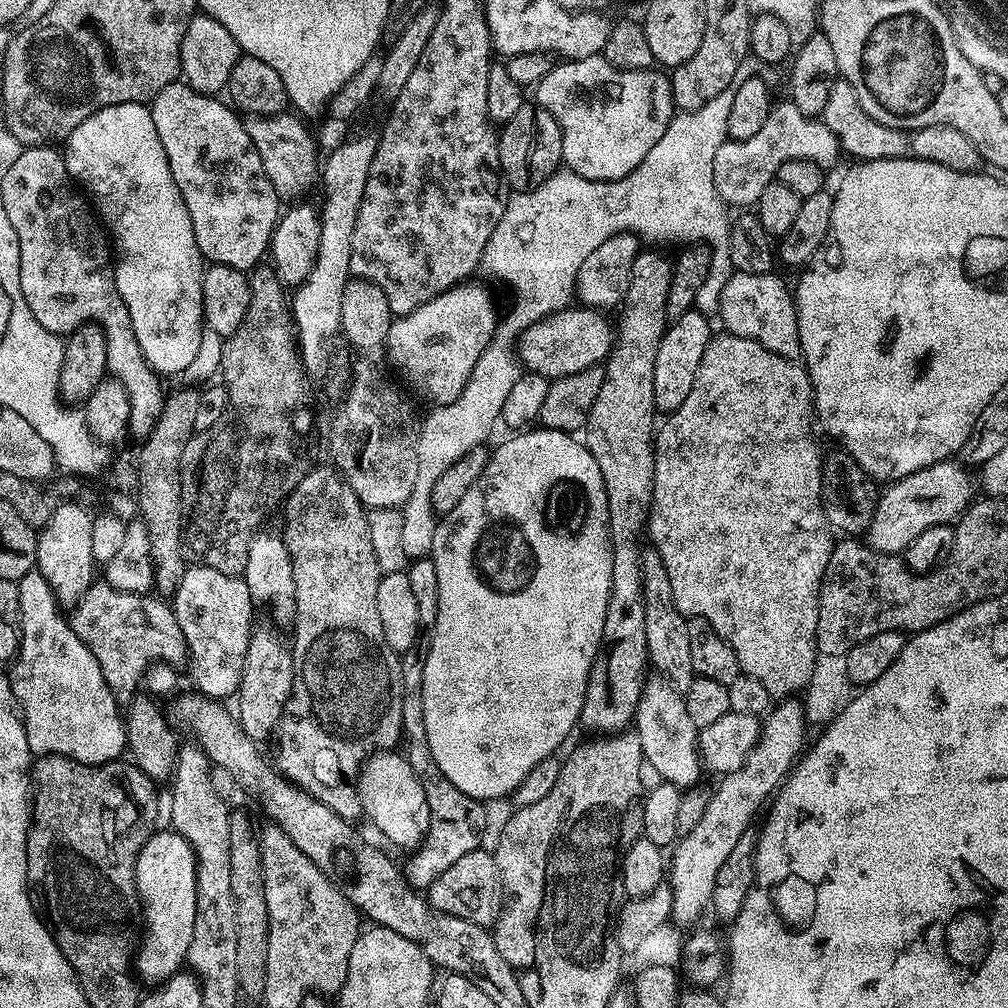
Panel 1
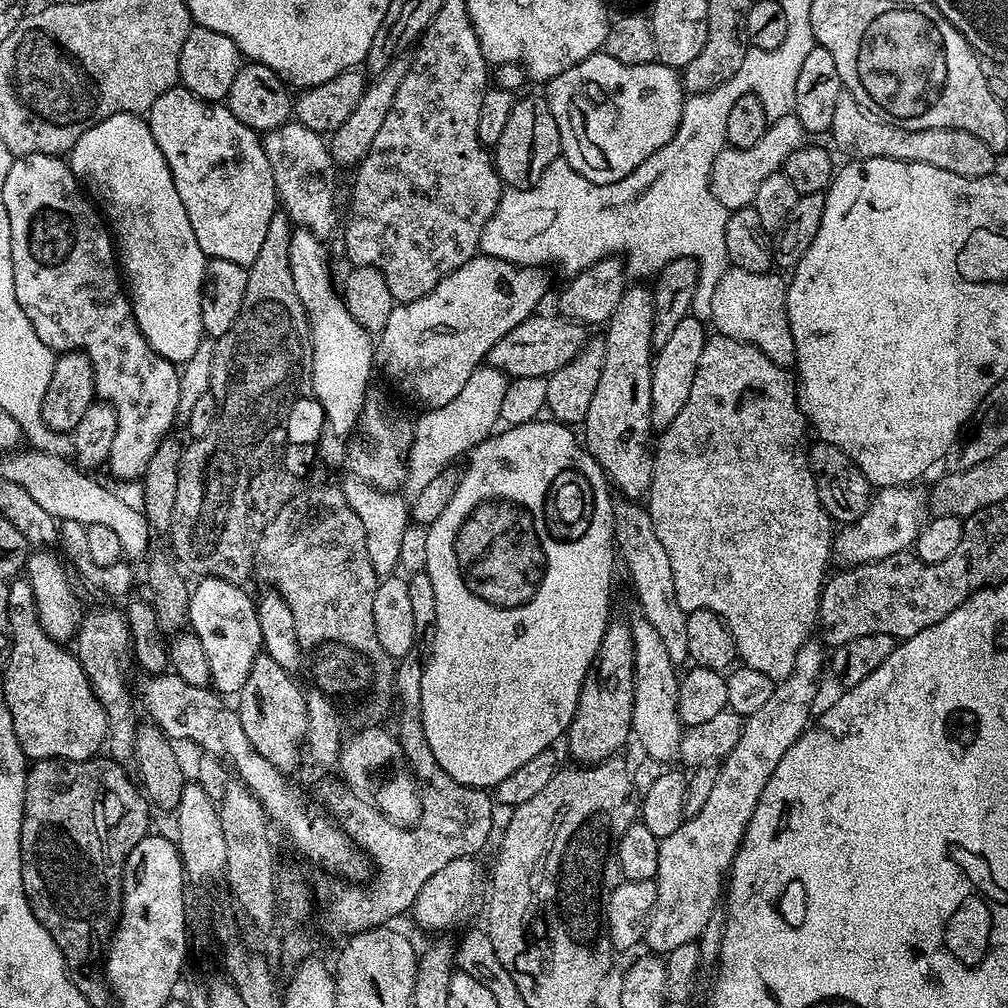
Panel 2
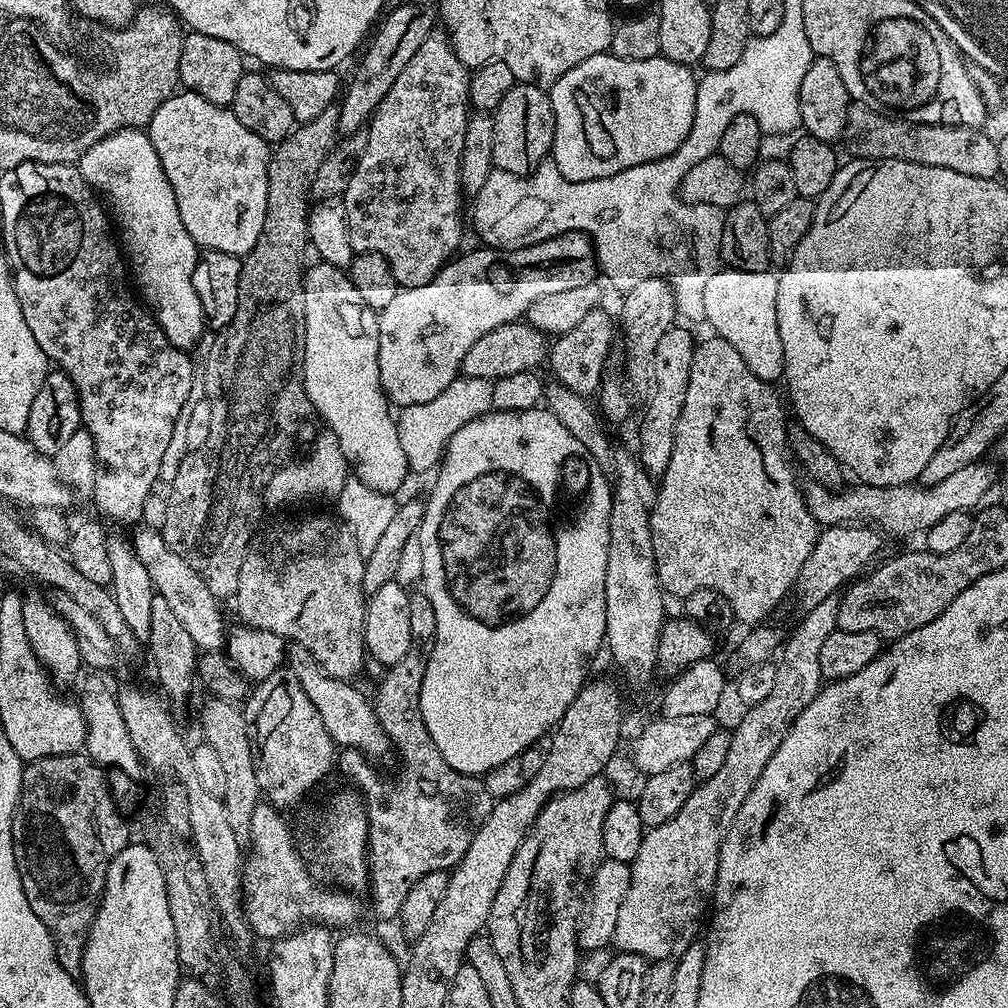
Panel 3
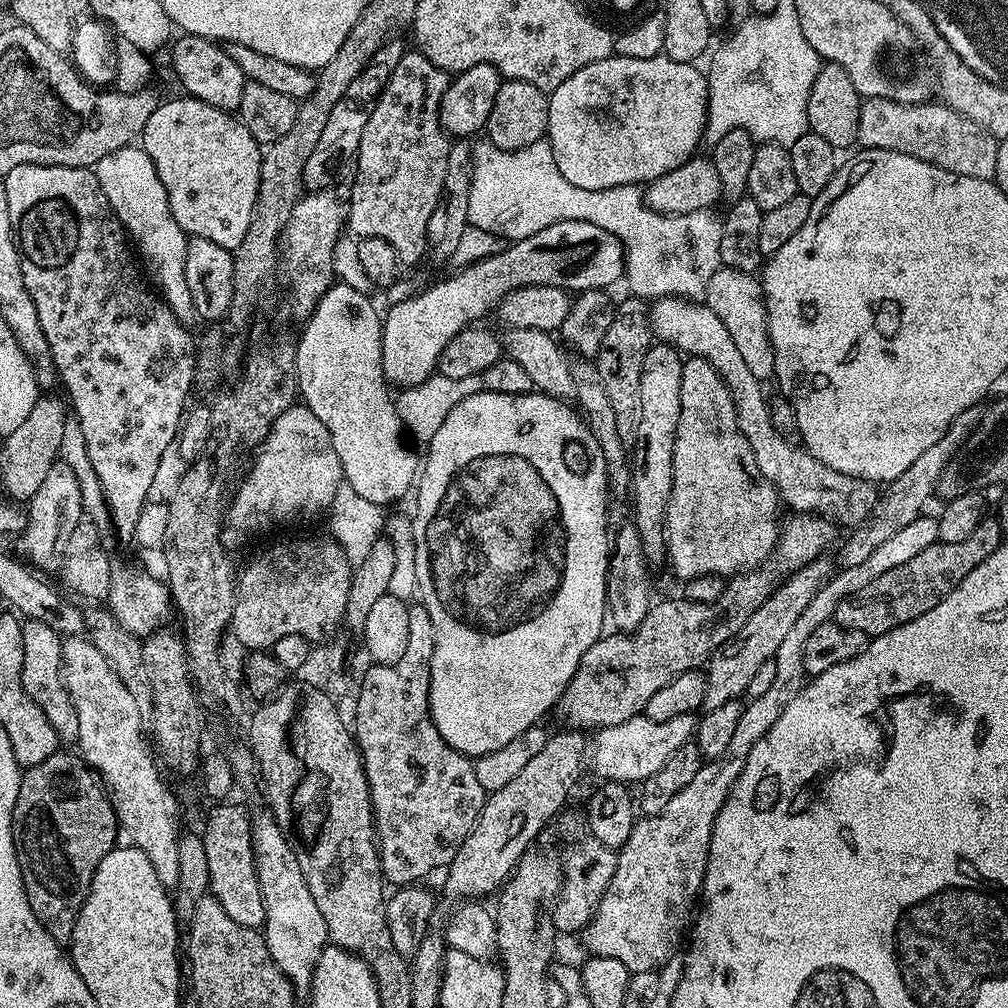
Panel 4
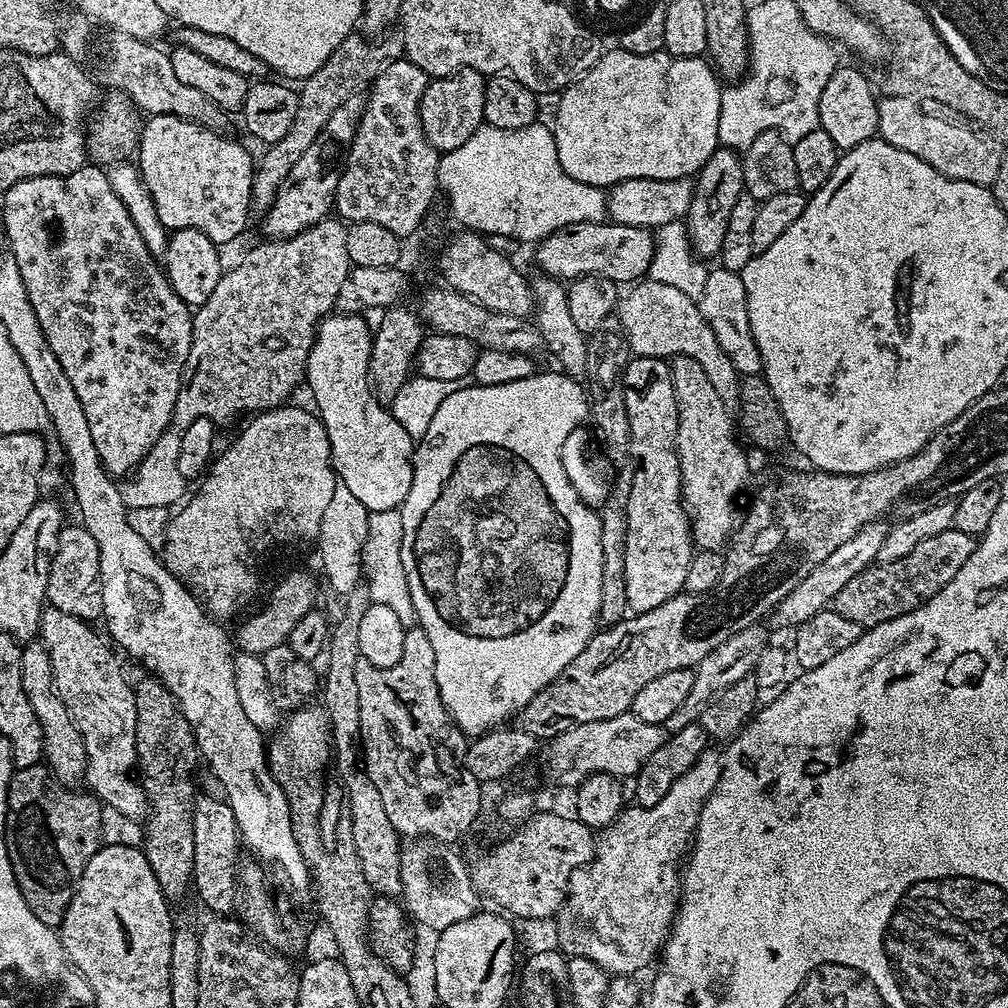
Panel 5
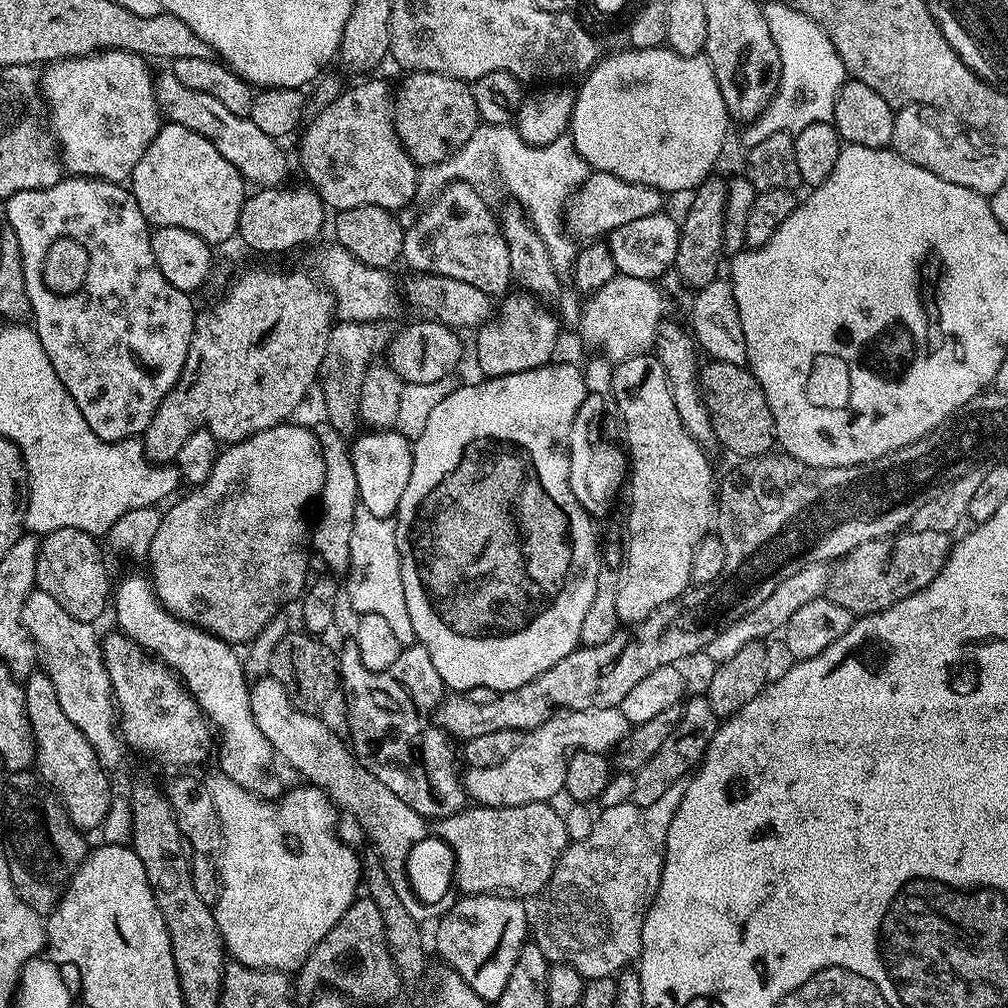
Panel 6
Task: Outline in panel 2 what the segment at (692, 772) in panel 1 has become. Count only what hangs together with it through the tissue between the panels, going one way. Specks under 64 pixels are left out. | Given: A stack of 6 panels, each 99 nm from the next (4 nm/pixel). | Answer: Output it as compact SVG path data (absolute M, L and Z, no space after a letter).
M643 618L633 619L634 638L634 714L632 715L632 736L644 747L652 760L673 760L680 754L682 725L678 718L678 690L680 676L677 663L666 652L657 630Z

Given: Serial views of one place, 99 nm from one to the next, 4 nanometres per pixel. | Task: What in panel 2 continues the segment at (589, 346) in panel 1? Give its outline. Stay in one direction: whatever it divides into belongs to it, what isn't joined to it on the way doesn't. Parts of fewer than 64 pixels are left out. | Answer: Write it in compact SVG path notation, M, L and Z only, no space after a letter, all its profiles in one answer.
M559 314L540 315L527 316L521 324L514 326L514 330L498 338L498 342L494 342L488 352L487 363L509 378L547 378L554 374L554 370L566 366L566 362L574 359L586 343L585 325L575 320L566 320Z

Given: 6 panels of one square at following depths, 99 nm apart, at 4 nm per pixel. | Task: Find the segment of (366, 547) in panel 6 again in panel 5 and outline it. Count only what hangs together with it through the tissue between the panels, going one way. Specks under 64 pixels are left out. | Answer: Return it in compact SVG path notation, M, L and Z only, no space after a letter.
M399 508L385 512L369 512L365 546L363 550L363 571L366 573L368 593L373 604L387 606L407 630L417 623L414 602L410 598L410 586L406 582L406 570L402 567L402 514Z

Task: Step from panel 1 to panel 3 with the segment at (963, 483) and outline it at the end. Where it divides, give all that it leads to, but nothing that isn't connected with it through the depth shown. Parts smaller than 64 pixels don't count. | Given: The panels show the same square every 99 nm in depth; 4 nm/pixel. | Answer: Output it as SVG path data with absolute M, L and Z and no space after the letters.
M833 524L825 527L816 540L814 550L810 550L810 558L806 558L806 566L802 566L796 579L794 600L796 596L799 611L805 613L814 610L818 602L837 595L841 589L853 583L879 554L880 540L881 533L867 524Z

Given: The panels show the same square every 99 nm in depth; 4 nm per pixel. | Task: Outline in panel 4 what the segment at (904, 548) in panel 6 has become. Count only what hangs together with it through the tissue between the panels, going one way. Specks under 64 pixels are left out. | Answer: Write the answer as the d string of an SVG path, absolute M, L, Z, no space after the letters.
M986 518L966 538L966 542L939 542L926 546L922 554L910 558L910 562L905 562L903 566L897 566L895 570L889 570L882 574L882 578L870 582L870 586L862 586L847 600L843 600L838 606L834 620L835 623L846 626L850 630L862 630L862 634L868 637L881 636L938 606L950 590L974 570L974 566L981 564L999 546L1002 539L1000 521L996 518Z

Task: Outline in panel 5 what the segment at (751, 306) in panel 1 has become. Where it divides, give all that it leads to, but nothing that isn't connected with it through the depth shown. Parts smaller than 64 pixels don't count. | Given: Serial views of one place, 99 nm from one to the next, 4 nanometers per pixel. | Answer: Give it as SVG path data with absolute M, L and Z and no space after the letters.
M716 266L706 278L706 286L702 286L702 294L698 297L702 318L714 330L714 338L718 338L718 346L726 350L726 358L734 362L741 377L758 376L763 373L762 354L758 354L758 346L754 342L754 334L750 330L750 314L746 306L746 286L742 286L742 278L738 272L731 272Z

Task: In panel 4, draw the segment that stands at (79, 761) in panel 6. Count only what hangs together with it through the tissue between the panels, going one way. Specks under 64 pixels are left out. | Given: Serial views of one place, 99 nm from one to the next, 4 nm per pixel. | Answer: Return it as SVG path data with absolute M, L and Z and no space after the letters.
M25 619L22 623L22 686L26 694L30 696L41 707L42 713L50 722L50 726L56 732L61 741L70 742L76 740L78 734L78 710L74 710L74 702L64 685L64 663L62 662L62 646L64 640L60 633L54 631L46 622Z

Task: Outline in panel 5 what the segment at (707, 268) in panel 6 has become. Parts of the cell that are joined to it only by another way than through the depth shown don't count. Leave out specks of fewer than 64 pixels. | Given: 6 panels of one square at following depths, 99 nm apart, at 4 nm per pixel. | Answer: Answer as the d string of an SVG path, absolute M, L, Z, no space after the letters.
M717 146L714 154L706 158L706 166L702 166L695 177L686 227L697 257L719 257L722 238L726 238L726 225L730 223L730 214L734 211L734 202L745 195L743 165L741 153L735 147Z

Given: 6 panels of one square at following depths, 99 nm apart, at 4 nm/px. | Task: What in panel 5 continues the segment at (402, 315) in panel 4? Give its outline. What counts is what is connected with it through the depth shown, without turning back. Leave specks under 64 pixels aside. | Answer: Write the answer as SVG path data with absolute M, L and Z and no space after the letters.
M593 222L559 228L539 241L535 248L539 271L545 276L555 276L564 282L571 282L577 276L605 276L618 286L628 286L639 281L651 269L656 241L647 228L615 222Z

